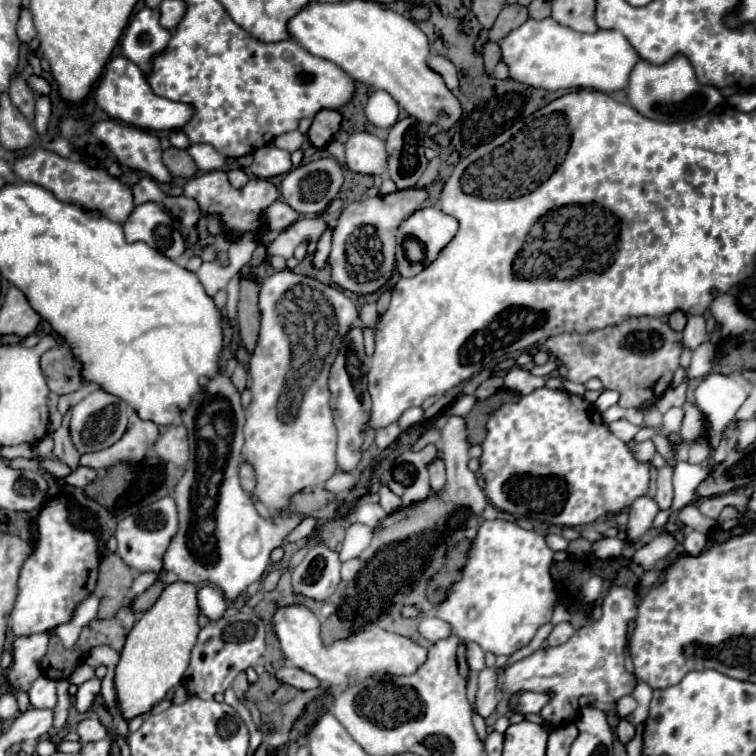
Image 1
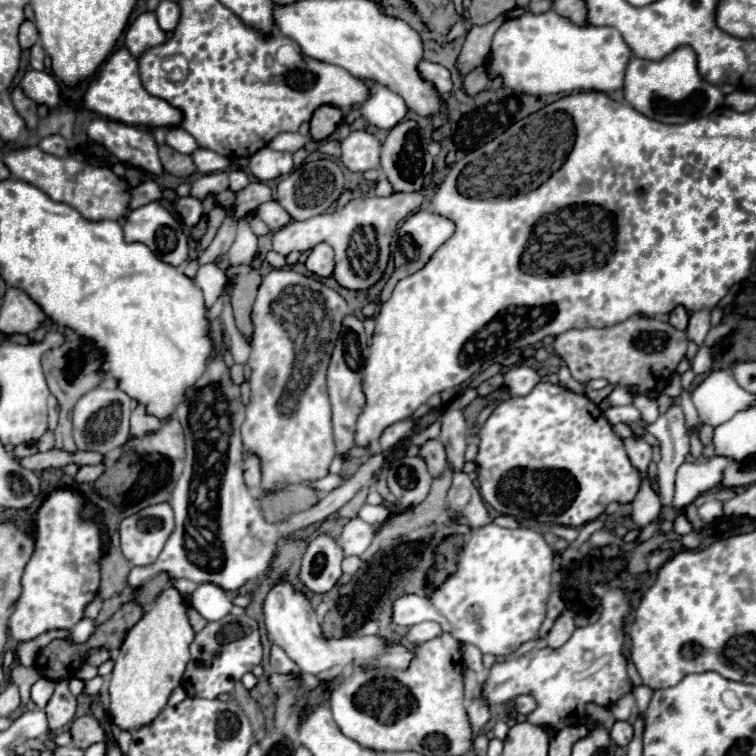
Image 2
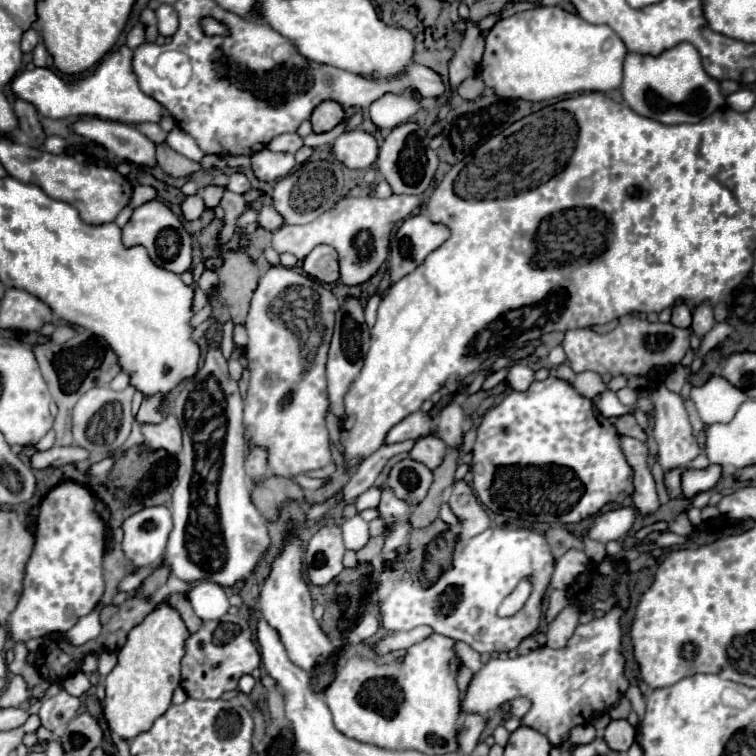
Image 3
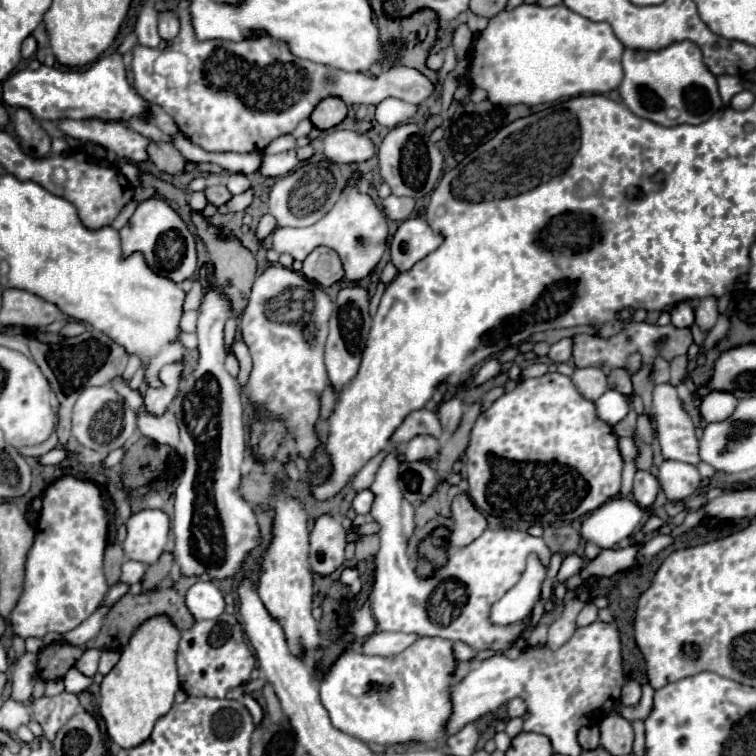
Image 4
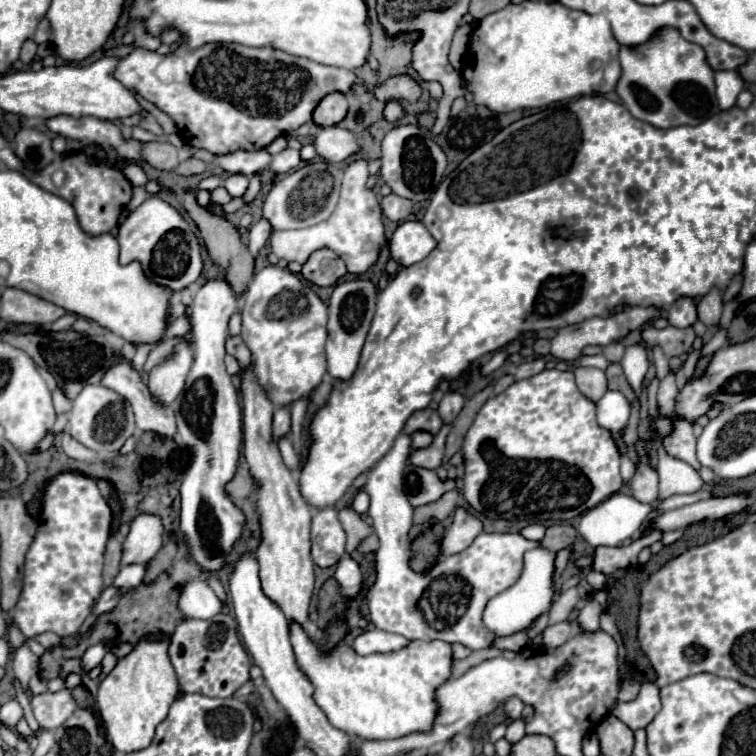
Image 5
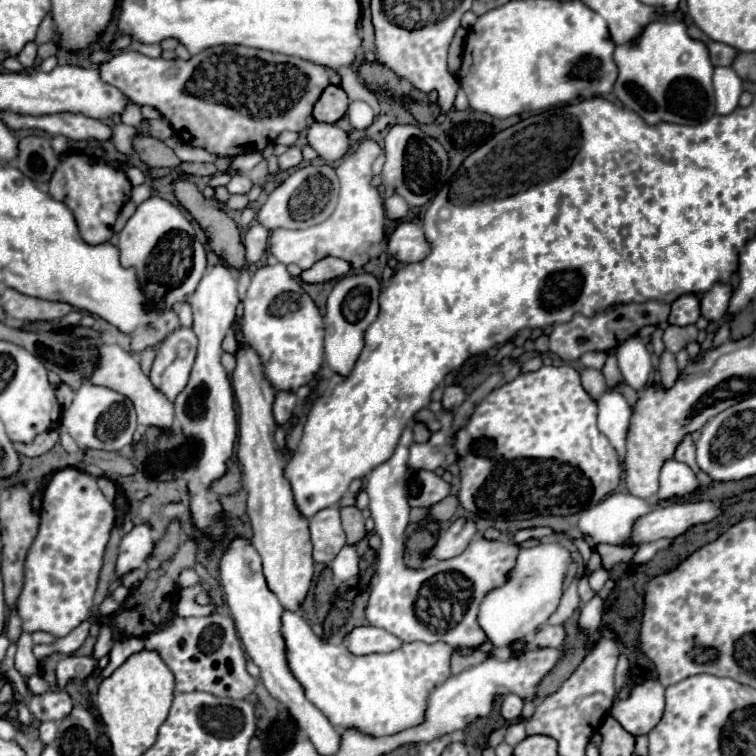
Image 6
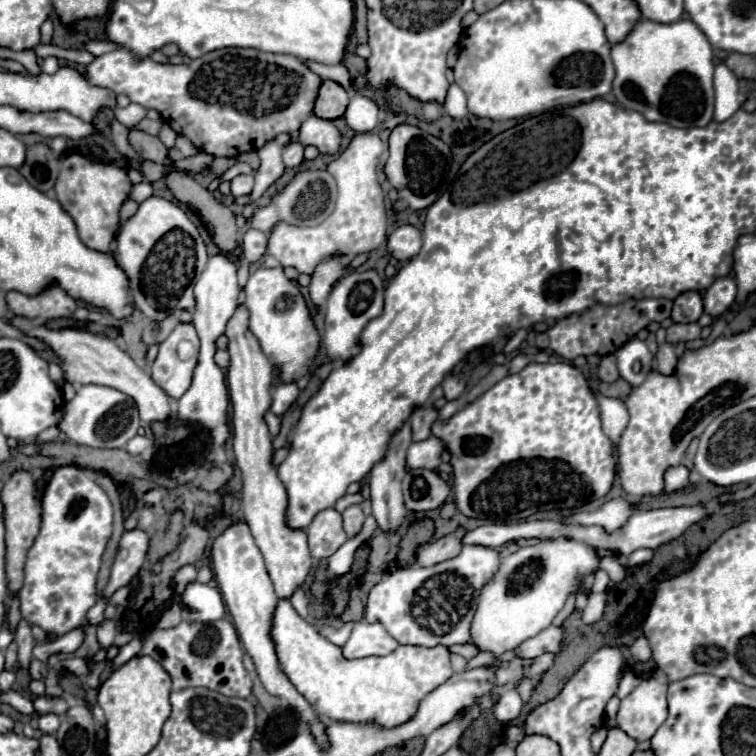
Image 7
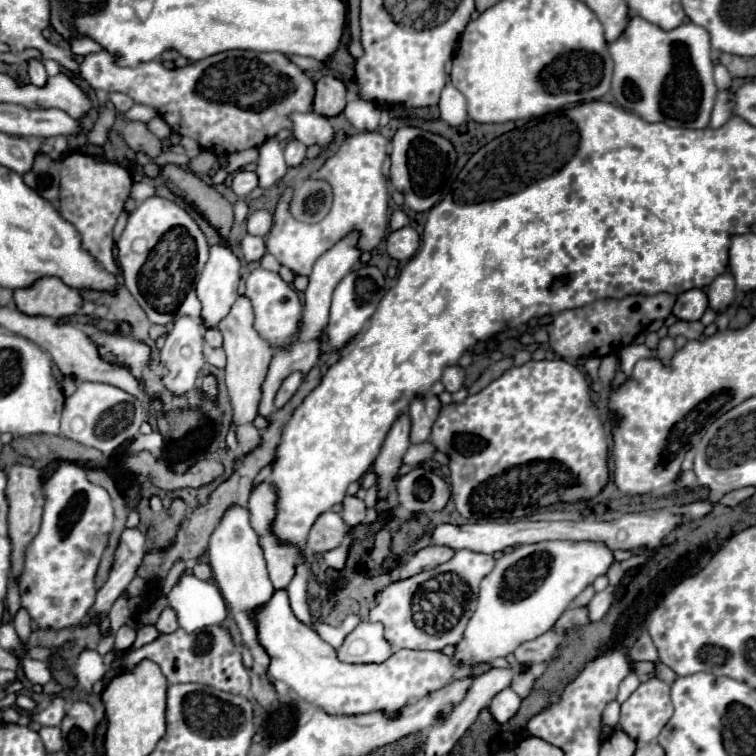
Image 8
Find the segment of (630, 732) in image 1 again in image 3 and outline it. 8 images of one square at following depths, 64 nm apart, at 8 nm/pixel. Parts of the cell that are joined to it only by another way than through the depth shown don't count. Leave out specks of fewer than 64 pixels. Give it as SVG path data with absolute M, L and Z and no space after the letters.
M612 720L604 730L604 740L612 750L626 752L636 740L636 730L628 720Z

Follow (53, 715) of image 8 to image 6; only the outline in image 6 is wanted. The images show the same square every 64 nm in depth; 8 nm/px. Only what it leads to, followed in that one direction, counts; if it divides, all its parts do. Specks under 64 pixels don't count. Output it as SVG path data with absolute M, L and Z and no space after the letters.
M42 722L38 726L38 734L40 734L40 742L42 742L42 748L44 746L50 746L56 738L56 722Z

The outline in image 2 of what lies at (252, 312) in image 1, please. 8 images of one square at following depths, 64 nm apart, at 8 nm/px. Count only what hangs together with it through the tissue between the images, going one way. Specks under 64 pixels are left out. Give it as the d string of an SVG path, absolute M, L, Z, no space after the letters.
M236 266L226 270L228 276L232 278L230 282L230 294L232 294L232 308L234 308L234 318L240 334L244 336L246 342L252 338L252 302L256 300L256 290L262 282L262 276L250 268L250 266Z

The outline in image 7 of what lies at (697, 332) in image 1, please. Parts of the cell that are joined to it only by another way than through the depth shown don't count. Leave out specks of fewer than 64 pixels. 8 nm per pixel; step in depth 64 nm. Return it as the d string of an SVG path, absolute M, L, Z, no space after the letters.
M726 276L718 278L706 292L704 292L704 312L718 318L722 316L736 298L736 282Z

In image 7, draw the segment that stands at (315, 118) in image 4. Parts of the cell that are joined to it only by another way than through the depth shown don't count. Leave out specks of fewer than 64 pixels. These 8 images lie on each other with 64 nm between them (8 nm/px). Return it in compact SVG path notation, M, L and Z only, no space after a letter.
M330 80L322 82L320 94L314 106L314 114L324 120L336 120L344 116L346 106L348 106L346 90L336 82L330 82Z

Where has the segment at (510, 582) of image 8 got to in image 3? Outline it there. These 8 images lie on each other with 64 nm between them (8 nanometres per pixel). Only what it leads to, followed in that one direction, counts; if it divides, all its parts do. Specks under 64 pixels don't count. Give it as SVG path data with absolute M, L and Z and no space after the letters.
M522 580L520 586L502 602L498 614L500 614L500 616L512 616L512 614L516 614L516 612L524 606L526 598L530 596L530 590L532 590L530 582L528 582L528 580Z

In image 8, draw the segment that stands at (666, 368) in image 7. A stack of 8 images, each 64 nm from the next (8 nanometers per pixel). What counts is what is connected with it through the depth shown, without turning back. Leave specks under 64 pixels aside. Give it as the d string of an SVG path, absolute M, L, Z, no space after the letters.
M662 338L660 340L660 344L658 344L658 348L656 348L656 358L660 360L660 362L664 362L664 364L668 364L670 360L672 360L672 354L676 352L676 348L674 348L674 340L672 338Z

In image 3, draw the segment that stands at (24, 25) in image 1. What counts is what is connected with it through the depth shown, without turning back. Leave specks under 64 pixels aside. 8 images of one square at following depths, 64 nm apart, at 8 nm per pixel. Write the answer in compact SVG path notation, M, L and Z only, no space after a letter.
M34 28L26 30L26 32L22 34L22 52L32 52L34 46L38 44L38 38L40 38L40 34L38 34Z

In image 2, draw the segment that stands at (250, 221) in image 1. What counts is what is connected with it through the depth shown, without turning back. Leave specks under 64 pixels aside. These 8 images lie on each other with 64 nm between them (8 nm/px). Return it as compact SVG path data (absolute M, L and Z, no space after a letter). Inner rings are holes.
M212 172L212 174L204 174L194 180L194 184L190 186L190 196L204 200L206 196L210 196L210 194L218 196L224 190L228 190L228 174L226 172ZM250 182L244 190L236 192L236 202L232 204L232 214L234 214L234 218L244 218L250 212L254 212L260 204L264 204L272 198L274 198L274 192L268 184Z

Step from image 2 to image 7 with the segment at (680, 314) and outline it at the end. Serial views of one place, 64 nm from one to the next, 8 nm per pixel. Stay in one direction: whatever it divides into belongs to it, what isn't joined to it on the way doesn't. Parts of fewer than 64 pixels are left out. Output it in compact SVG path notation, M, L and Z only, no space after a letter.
M684 292L674 300L672 322L682 322L682 324L696 322L702 316L702 312L704 312L702 296L698 292Z

